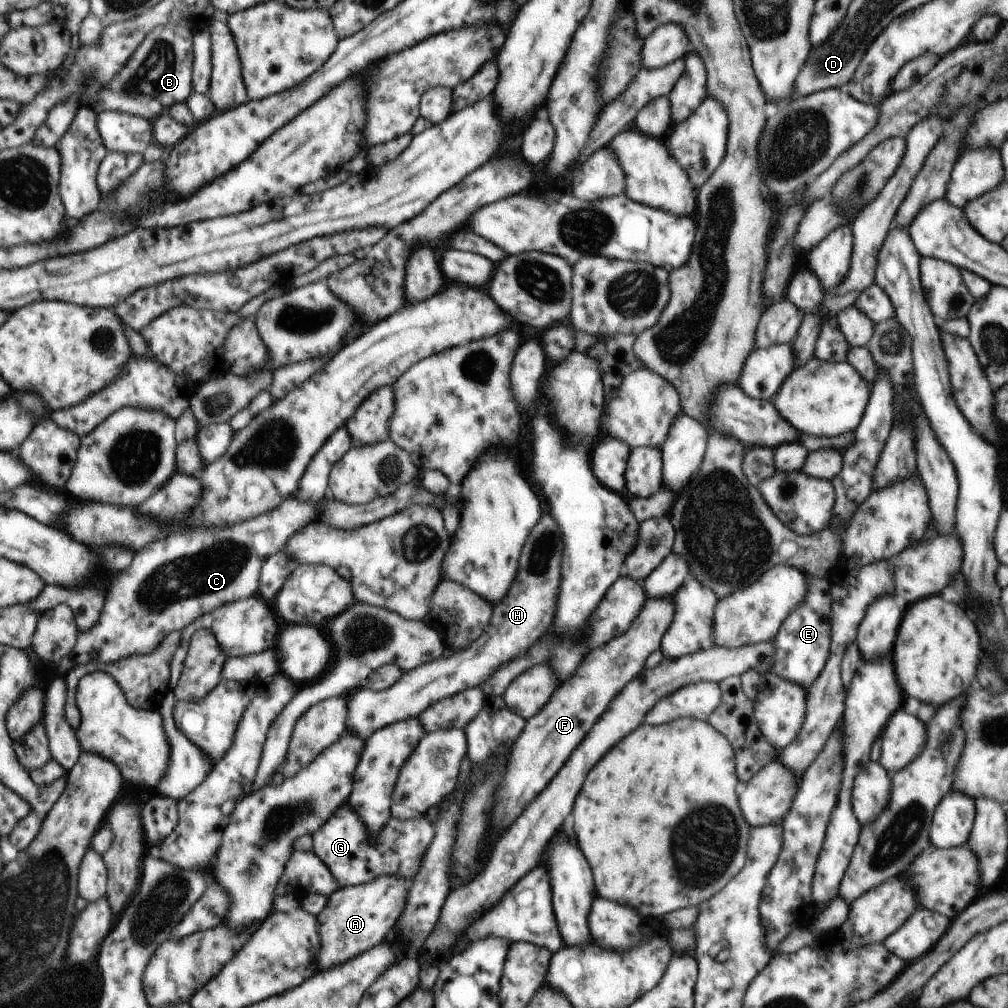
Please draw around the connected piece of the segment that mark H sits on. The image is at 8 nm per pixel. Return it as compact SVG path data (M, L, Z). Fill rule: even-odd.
M544 506L544 516L532 528L524 550L520 554L520 568L510 592L494 606L494 614L486 634L476 640L470 648L456 652L452 658L442 658L426 666L403 672L401 679L390 688L373 691L358 688L348 696L347 730L364 742L374 732L410 718L416 718L425 708L443 698L454 696L458 692L468 690L472 686L482 684L496 668L504 662L528 652L528 648L550 630L556 604L558 604L558 584L560 584L560 564L562 564L562 536L556 520L548 516ZM550 562L550 564L548 564Z

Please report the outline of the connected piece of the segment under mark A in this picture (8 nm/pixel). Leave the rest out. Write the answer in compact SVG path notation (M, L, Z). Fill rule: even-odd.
M394 875L379 876L369 883L342 887L327 898L323 910L315 916L321 944L318 952L318 970L328 970L336 964L348 962L386 938L406 904L408 890L404 882L406 880Z

